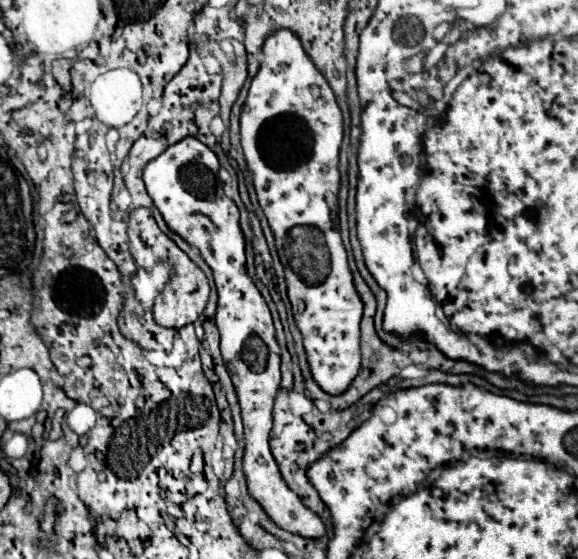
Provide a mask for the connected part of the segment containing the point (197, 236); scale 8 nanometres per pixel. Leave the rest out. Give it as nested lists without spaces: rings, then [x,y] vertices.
[[[195,136],[169,146],[163,154],[151,160],[143,170],[147,192],[161,212],[167,226],[177,232],[187,244],[199,248],[203,260],[213,270],[219,292],[215,324],[221,334],[221,354],[231,372],[231,380],[241,404],[245,426],[245,458],[243,472],[249,494],[263,506],[267,516],[283,530],[303,538],[325,536],[321,518],[309,510],[295,492],[291,492],[277,468],[269,450],[269,432],[273,428],[273,402],[281,384],[281,350],[275,340],[271,312],[245,270],[245,238],[239,228],[239,210],[233,200],[223,194],[223,182],[217,178],[219,160],[215,152]]]

